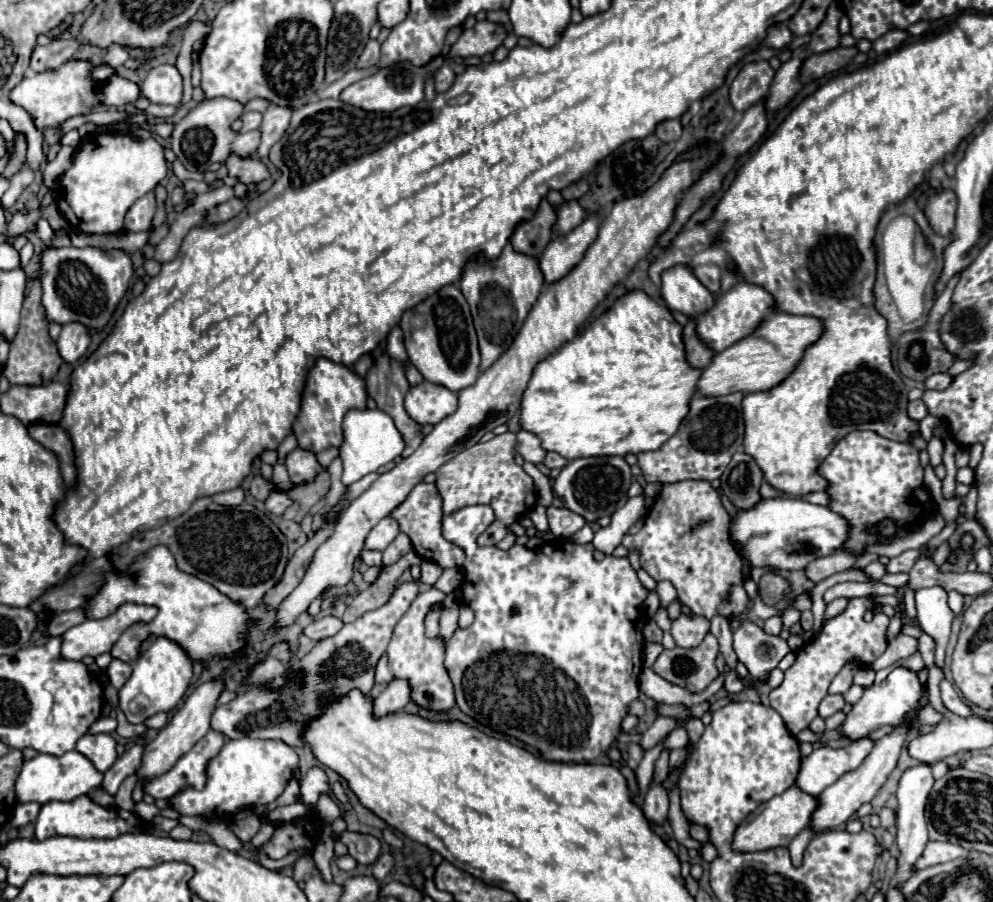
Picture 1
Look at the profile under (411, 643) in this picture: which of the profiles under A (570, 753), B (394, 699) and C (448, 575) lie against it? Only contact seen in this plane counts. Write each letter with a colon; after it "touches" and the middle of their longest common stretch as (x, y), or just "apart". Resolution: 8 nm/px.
A: touches (449, 674)
B: touches (407, 682)
C: touches (439, 589)

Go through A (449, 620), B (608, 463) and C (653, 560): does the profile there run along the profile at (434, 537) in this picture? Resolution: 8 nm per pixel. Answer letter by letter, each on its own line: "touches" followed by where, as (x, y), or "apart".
A: apart
B: apart
C: apart

